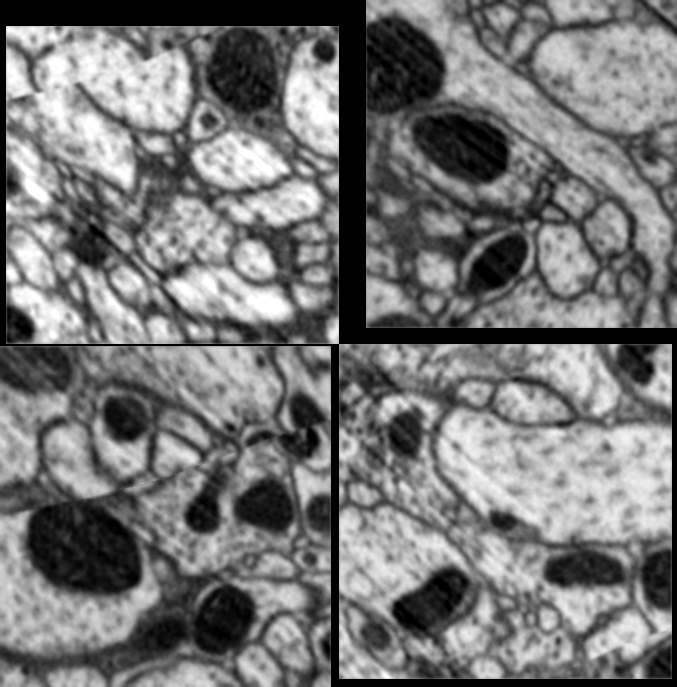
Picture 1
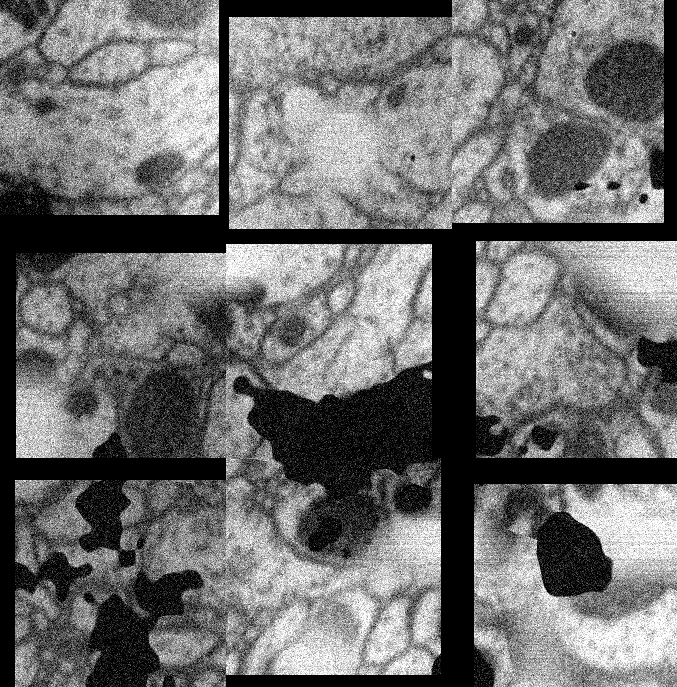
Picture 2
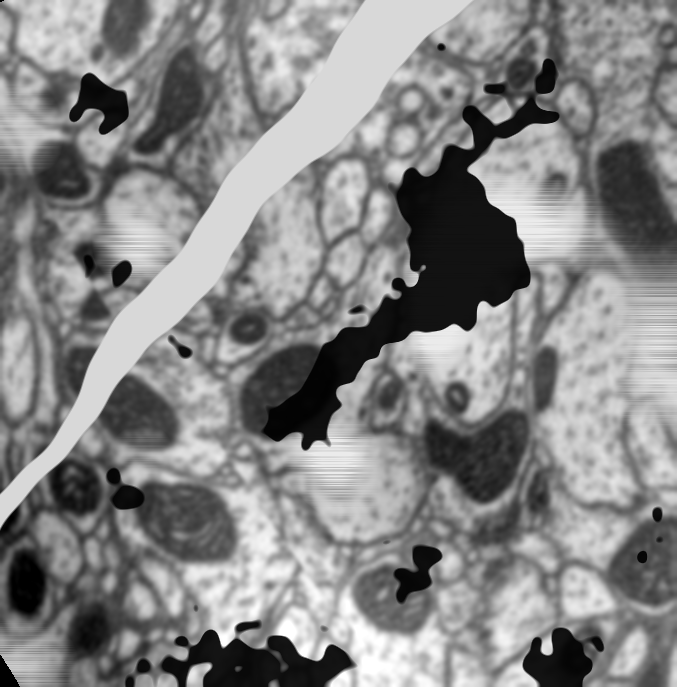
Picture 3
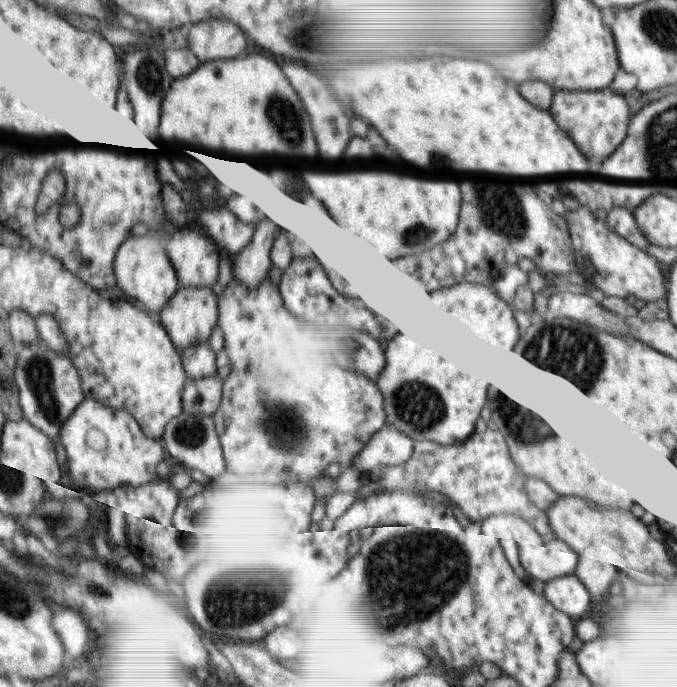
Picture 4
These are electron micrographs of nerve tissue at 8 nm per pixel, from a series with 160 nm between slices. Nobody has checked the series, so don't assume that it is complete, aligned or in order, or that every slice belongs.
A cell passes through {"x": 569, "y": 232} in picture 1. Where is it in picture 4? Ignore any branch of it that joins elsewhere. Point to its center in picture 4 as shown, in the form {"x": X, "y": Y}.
{"x": 142, "y": 268}

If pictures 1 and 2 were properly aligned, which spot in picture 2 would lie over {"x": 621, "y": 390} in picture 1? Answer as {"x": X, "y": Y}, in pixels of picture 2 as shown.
{"x": 35, "y": 39}

